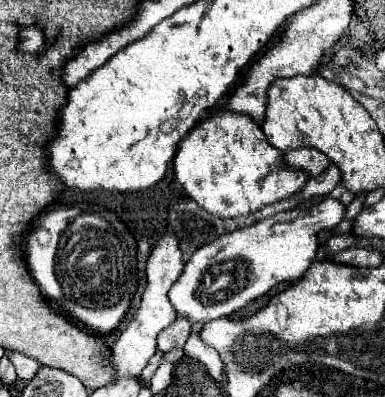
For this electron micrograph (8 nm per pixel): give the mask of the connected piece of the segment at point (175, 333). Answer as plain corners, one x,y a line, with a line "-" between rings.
177,317
169,327
165,327
159,337
157,337
157,345
163,353
169,353
175,347
183,347
189,333
191,333
191,321
187,321
185,317

